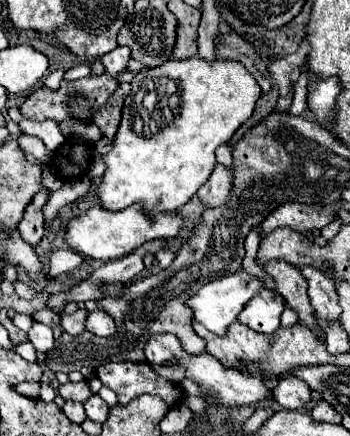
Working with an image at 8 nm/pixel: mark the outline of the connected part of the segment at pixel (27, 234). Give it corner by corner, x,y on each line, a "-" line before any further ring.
42,190
38,192
32,202
26,206
24,210
24,218
18,224
20,236
24,242
28,242
30,246
38,246
38,242
44,236
44,216
42,216
42,206
48,200
48,192

